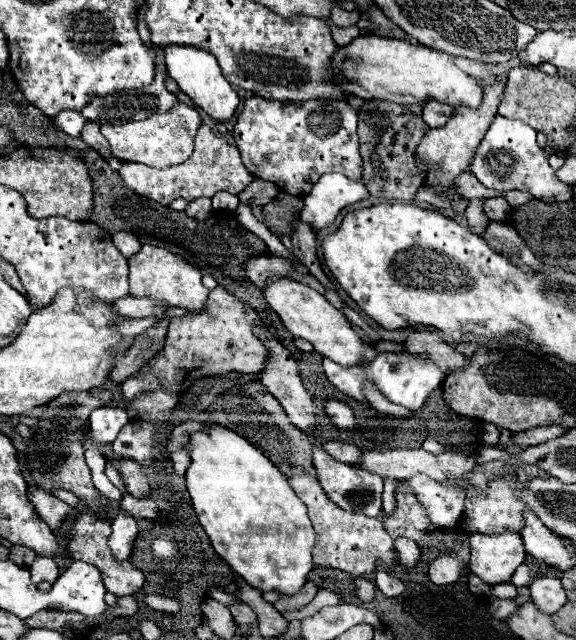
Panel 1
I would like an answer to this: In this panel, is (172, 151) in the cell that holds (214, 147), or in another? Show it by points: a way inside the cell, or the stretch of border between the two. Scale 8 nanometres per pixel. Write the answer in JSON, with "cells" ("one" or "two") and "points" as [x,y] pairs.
{"cells":"two","points":[[122,162],[141,162],[154,168],[167,168],[181,164],[192,155],[194,140],[202,123]]}

